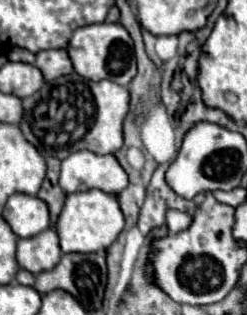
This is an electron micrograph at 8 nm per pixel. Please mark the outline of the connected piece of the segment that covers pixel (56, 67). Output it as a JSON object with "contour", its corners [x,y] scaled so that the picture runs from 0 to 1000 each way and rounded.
{"contour":[[[206,156],[206,162],[158,162],[142,206],[174,225],[182,257],[215,257],[231,244],[296,232],[287,187],[263,156]]]}

